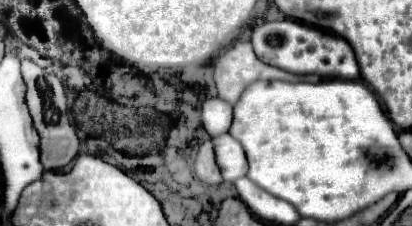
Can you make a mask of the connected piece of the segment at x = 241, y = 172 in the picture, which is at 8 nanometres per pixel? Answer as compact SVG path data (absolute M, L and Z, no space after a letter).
M218 135L212 137L214 143L214 155L218 159L218 167L222 171L222 179L228 183L234 183L236 179L244 177L248 173L248 163L242 145L232 135Z

